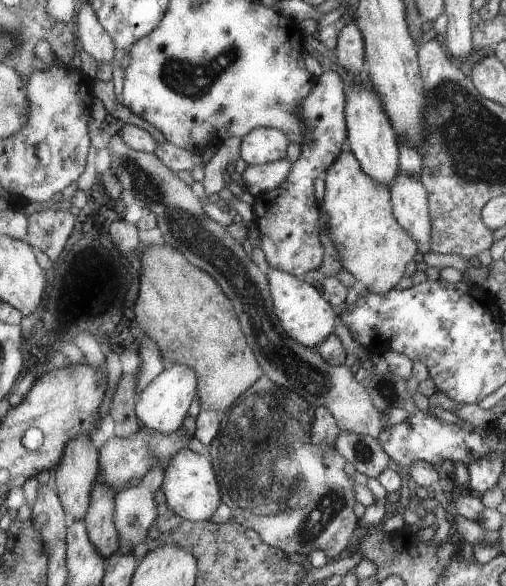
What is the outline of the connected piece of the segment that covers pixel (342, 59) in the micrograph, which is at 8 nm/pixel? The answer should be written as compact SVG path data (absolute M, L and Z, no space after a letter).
M355 22L345 24L337 36L336 64L352 75L366 70L364 34Z

